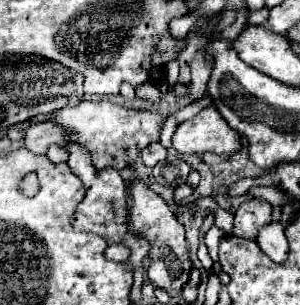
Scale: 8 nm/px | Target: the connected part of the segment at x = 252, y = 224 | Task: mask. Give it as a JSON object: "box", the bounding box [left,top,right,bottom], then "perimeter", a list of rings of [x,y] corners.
{"box":[230,200,272,240],"perimeter":[[[266,200],[244,202],[234,214],[234,230],[230,236],[256,240],[258,230],[272,222],[272,206]]]}

